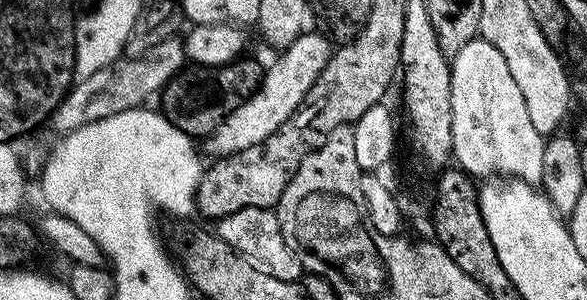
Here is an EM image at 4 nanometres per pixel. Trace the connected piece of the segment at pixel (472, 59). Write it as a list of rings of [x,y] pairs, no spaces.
[[[481,37],[469,41],[450,60],[451,64],[451,104],[453,105],[453,145],[451,154],[454,162],[472,177],[510,177],[523,183],[538,184],[543,177],[541,153],[545,136],[533,129],[533,120],[529,118],[529,109],[525,109],[525,97],[521,97],[521,88],[513,81],[505,57]]]

